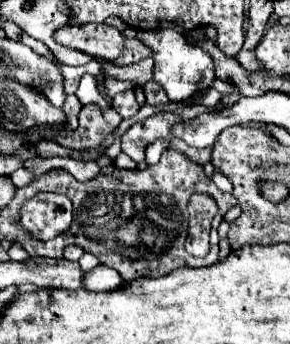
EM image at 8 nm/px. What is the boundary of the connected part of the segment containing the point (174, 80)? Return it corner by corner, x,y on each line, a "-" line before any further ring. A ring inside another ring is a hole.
172,29
139,30
137,37
144,44
154,49
152,54
154,59
152,81
156,81
156,83
160,83
164,87
170,101
188,99
196,91
210,87
210,83
214,79
214,65
212,65
210,55
206,51
202,51
200,47
186,43
182,33
176,33

